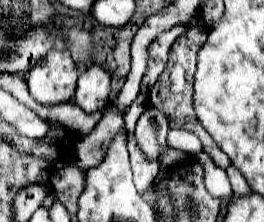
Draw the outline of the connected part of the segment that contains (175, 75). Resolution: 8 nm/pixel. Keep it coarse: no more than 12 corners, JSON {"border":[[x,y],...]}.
{"border":[[174,42],[150,104],[170,128],[194,132],[214,164],[228,156],[200,126],[192,108],[196,54]]}

